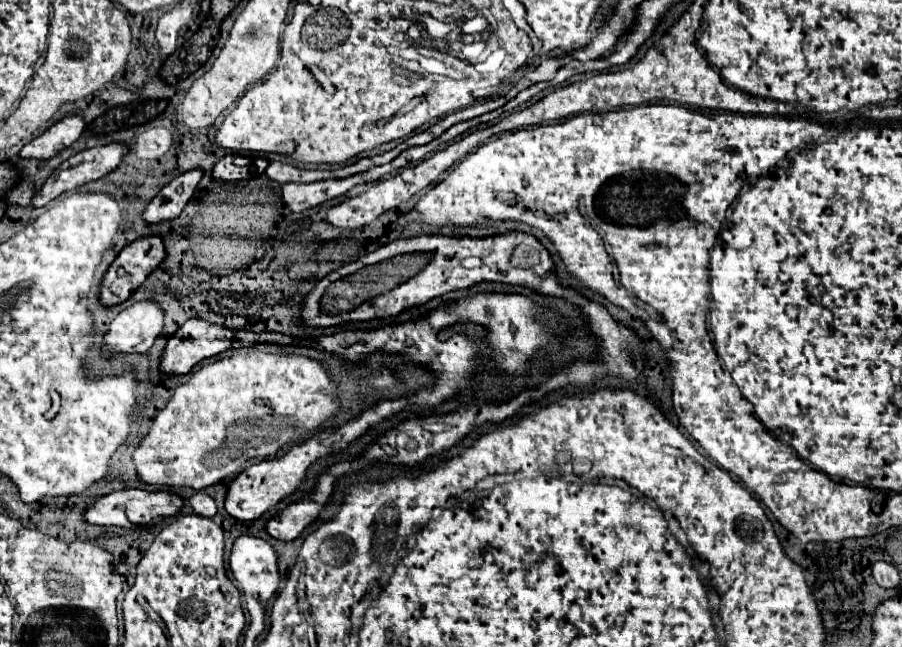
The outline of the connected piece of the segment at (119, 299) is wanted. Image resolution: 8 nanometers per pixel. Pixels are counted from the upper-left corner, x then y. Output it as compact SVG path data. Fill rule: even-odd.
M156 235L138 239L132 245L128 245L126 249L122 249L120 255L110 265L110 269L106 271L106 275L102 277L102 285L100 285L100 293L98 293L100 305L112 307L112 305L124 303L142 285L142 281L162 263L164 255L166 255L164 253L164 241L160 237L156 237Z

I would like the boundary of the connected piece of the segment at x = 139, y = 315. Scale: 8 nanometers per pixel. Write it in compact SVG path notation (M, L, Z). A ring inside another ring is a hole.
M140 301L126 307L110 323L108 333L102 339L102 357L112 359L114 355L146 353L154 339L164 327L164 313L156 301Z

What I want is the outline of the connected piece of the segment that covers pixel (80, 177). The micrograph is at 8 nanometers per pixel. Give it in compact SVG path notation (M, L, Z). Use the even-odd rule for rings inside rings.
M110 143L104 147L84 149L70 159L66 159L38 189L32 197L32 207L42 207L56 199L64 191L78 189L90 181L96 181L118 167L128 147L122 143Z

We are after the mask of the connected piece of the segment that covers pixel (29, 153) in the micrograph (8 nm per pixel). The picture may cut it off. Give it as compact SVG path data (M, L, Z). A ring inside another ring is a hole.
M80 115L64 117L60 123L52 125L46 133L24 145L20 151L22 159L36 159L36 161L48 161L56 153L68 149L84 131L84 119Z

